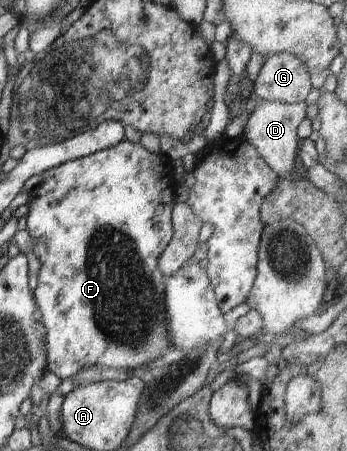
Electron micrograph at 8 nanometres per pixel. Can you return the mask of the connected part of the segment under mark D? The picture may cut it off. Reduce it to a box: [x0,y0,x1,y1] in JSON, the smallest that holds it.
[242,99,307,179]

